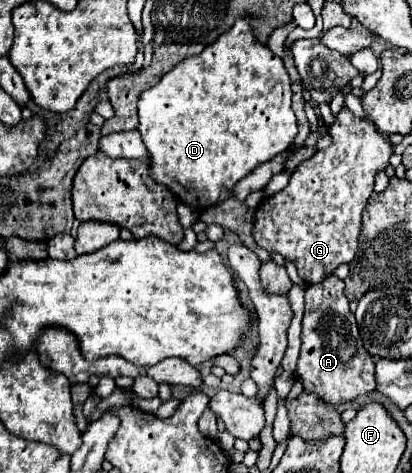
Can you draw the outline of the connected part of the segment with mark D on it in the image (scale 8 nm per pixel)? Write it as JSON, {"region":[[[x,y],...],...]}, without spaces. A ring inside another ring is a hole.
{"region":[[[245,19],[235,21],[235,25],[227,33],[223,33],[223,37],[217,37],[215,43],[207,45],[201,55],[195,55],[195,57],[189,57],[189,59],[181,61],[153,89],[147,89],[147,91],[141,93],[139,103],[137,103],[137,107],[139,107],[139,133],[143,137],[143,143],[145,143],[147,151],[149,151],[149,157],[151,157],[151,177],[155,177],[155,181],[167,185],[179,197],[179,201],[183,201],[189,207],[195,207],[197,211],[201,211],[199,207],[209,207],[209,205],[213,205],[217,201],[223,201],[223,199],[231,197],[231,191],[233,191],[235,183],[241,177],[245,177],[257,165],[261,165],[261,163],[273,159],[275,155],[287,151],[287,147],[295,139],[295,135],[297,135],[297,119],[295,119],[295,113],[291,109],[291,95],[293,95],[291,79],[289,79],[289,75],[287,75],[287,71],[283,67],[281,57],[275,55],[259,39],[255,39],[253,29]]]}

